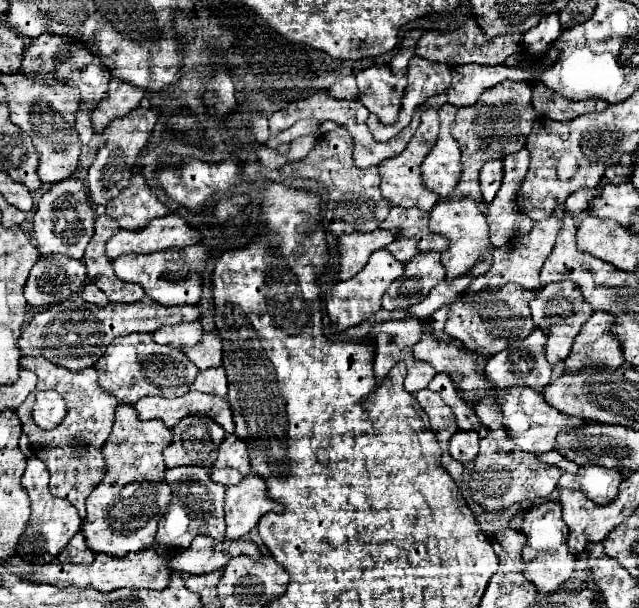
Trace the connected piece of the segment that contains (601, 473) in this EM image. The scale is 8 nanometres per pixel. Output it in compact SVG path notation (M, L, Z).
M584 466L578 474L562 474L560 480L566 480L568 488L582 490L596 504L610 504L614 496L618 496L618 486L622 476L618 470L600 468L600 466Z

